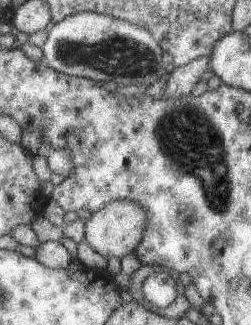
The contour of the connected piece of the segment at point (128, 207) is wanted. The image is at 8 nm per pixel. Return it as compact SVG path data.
M115 200L102 205L84 222L84 242L103 257L114 256L121 259L133 253L141 242L146 228L147 212L143 207L132 201Z

